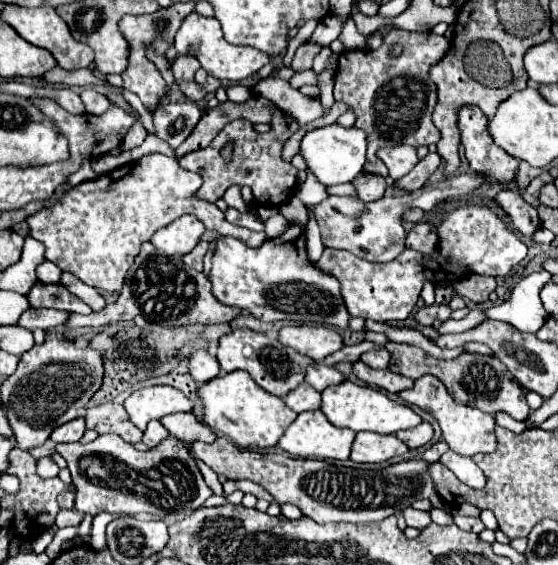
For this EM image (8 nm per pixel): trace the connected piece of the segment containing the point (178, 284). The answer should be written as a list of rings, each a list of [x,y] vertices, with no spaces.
[[[139,254],[131,266],[131,270],[125,276],[125,284],[121,290],[121,296],[115,304],[105,306],[101,312],[91,312],[89,316],[81,314],[71,314],[69,322],[61,326],[59,330],[69,330],[69,328],[99,328],[111,322],[119,320],[133,320],[135,316],[143,314],[147,322],[165,326],[165,328],[175,328],[175,326],[187,326],[187,324],[223,324],[235,320],[241,310],[231,306],[221,304],[213,294],[211,294],[211,282],[203,272],[191,270],[177,258],[167,258],[167,256],[145,256]]]

